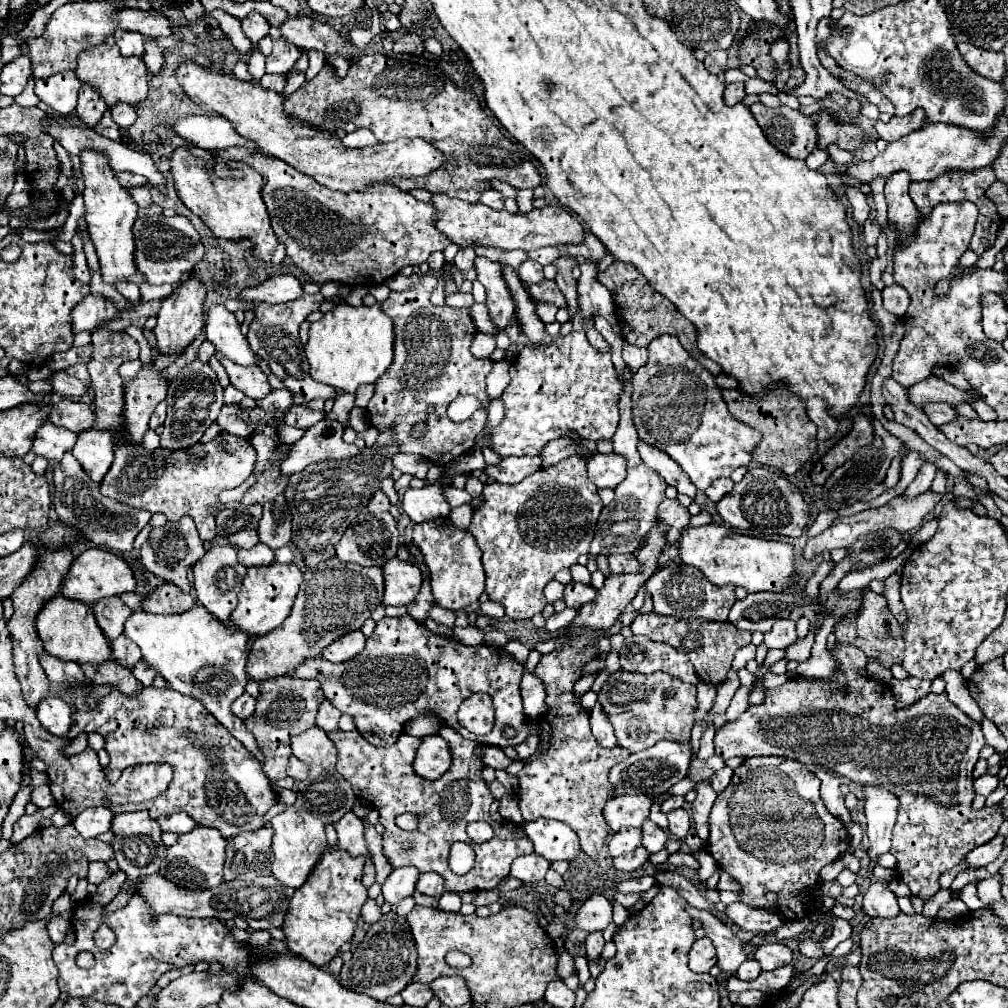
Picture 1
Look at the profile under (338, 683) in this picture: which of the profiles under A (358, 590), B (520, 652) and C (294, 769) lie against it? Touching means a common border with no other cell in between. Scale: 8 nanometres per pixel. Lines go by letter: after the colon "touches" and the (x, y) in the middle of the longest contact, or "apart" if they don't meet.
A: touches (303, 662)
B: touches (512, 656)
C: apart

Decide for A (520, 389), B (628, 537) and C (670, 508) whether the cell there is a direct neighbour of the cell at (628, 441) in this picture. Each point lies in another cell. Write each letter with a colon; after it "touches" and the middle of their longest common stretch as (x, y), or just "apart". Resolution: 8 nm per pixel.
A: touches (618, 408)
B: touches (634, 465)
C: apart

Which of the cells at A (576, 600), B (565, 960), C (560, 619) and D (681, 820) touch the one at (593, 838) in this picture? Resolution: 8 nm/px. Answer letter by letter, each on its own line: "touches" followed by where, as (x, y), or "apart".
A: touches (589, 602)
B: apart
C: touches (572, 619)
D: apart

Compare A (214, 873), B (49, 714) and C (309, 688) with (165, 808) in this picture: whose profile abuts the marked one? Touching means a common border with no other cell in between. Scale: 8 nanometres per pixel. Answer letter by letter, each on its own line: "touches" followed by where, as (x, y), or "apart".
A: touches (214, 828)
B: touches (72, 721)
C: touches (265, 774)

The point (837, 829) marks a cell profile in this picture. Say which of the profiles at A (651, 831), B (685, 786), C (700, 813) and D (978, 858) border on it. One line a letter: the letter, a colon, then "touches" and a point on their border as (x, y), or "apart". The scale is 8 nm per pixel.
A: apart
B: apart
C: touches (708, 818)
D: apart

